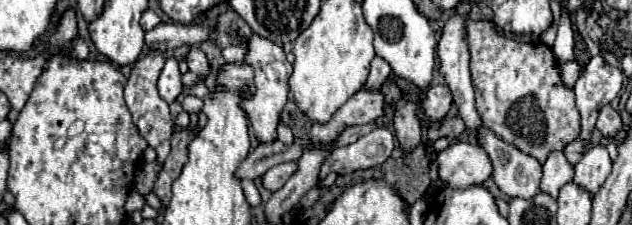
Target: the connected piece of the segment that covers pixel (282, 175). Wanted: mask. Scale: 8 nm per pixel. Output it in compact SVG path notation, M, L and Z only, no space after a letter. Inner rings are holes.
M290 161L290 163L280 163L280 165L274 165L272 169L268 169L266 173L264 173L264 187L266 189L270 189L270 191L278 191L292 175L294 175L294 171L298 169L298 165L296 165L296 161Z

